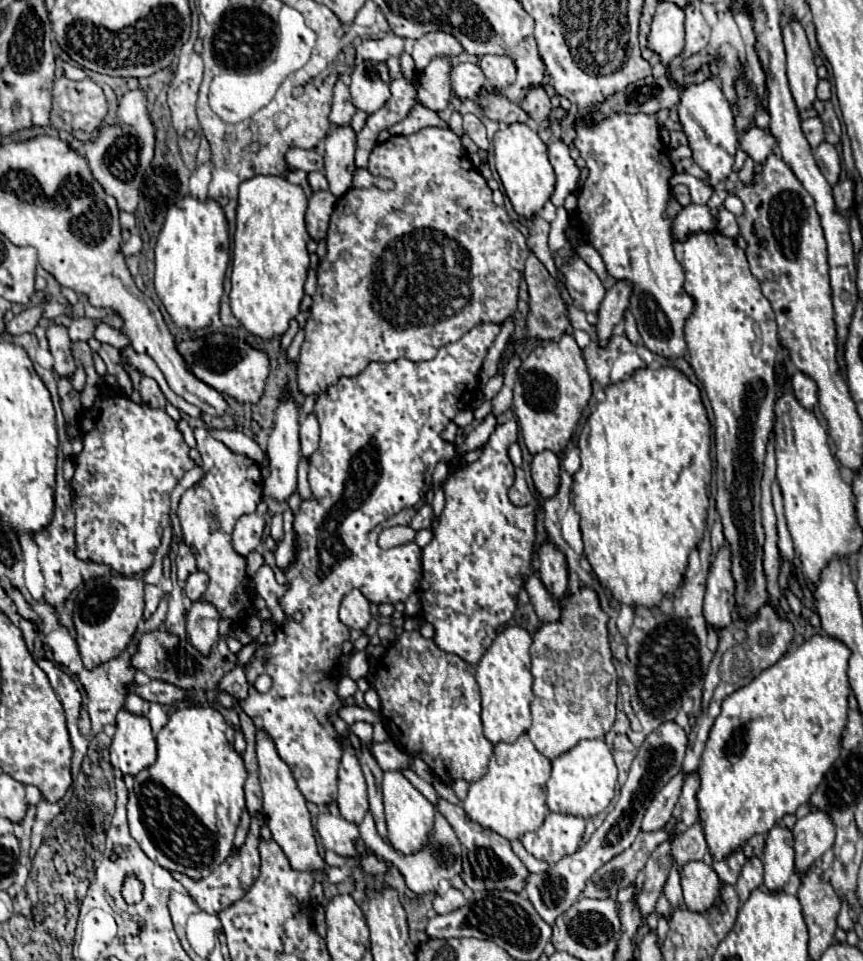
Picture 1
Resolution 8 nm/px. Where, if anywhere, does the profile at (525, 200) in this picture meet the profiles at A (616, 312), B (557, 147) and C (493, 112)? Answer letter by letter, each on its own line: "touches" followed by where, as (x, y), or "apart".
A: apart
B: touches (553, 171)
C: touches (514, 123)

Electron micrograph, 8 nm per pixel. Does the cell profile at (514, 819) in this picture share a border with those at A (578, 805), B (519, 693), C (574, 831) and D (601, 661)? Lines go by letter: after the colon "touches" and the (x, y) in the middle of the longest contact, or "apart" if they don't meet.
A: touches (546, 788)
B: touches (512, 741)
C: touches (538, 827)
D: touches (537, 749)

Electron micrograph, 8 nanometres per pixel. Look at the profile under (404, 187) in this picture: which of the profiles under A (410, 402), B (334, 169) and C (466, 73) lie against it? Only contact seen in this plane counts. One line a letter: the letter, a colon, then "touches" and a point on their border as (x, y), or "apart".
A: touches (410, 359)
B: touches (345, 192)
C: apart

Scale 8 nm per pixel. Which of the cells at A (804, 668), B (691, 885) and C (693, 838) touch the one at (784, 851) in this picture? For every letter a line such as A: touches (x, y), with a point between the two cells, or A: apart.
A: touches (771, 828)
B: apart
C: apart

